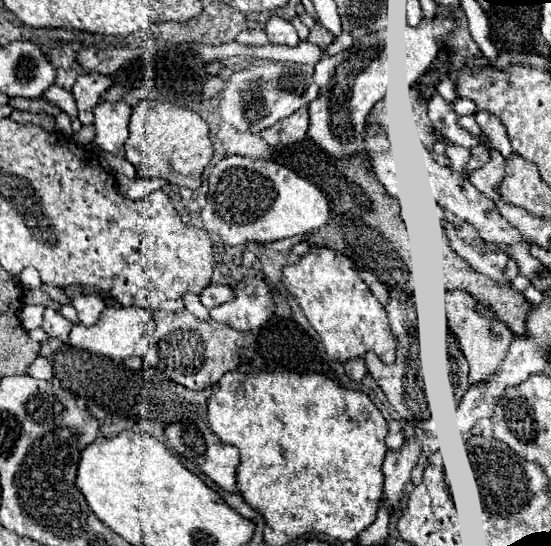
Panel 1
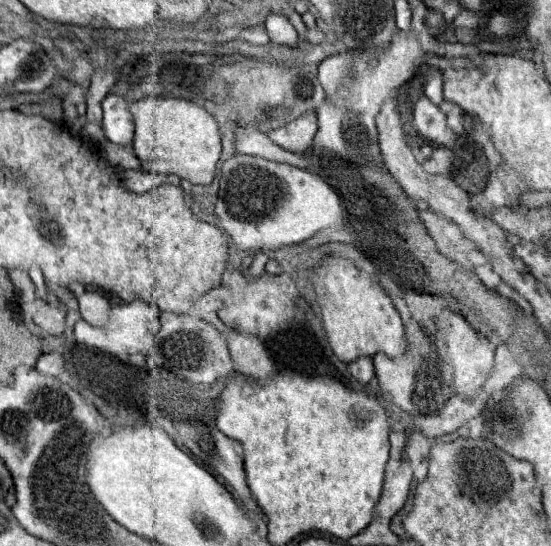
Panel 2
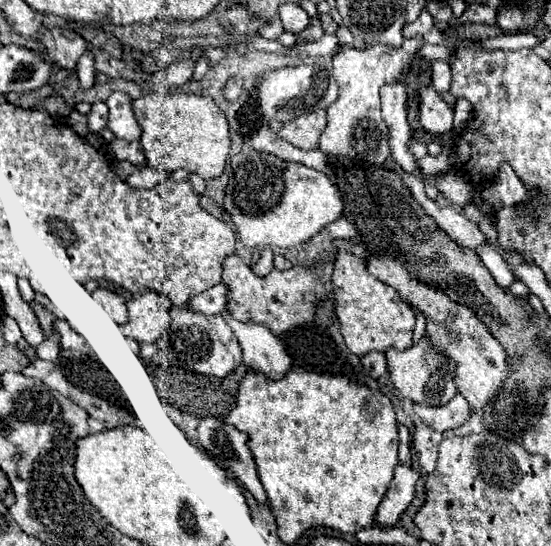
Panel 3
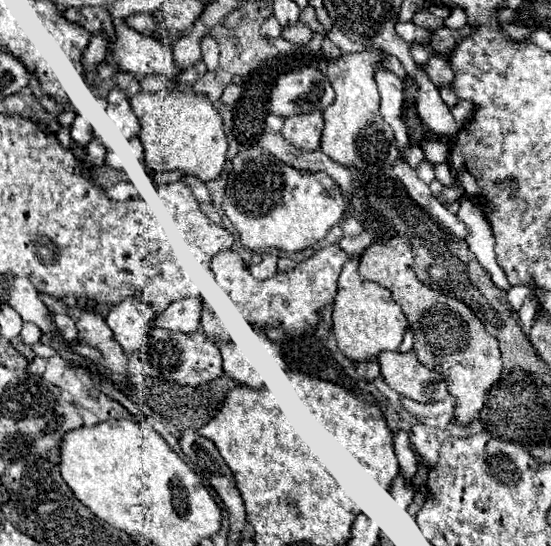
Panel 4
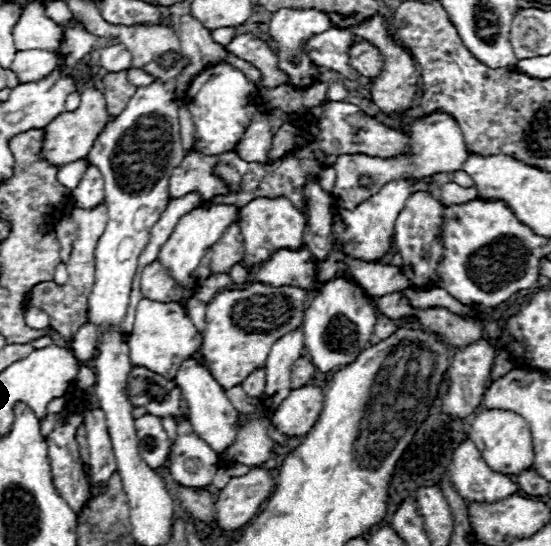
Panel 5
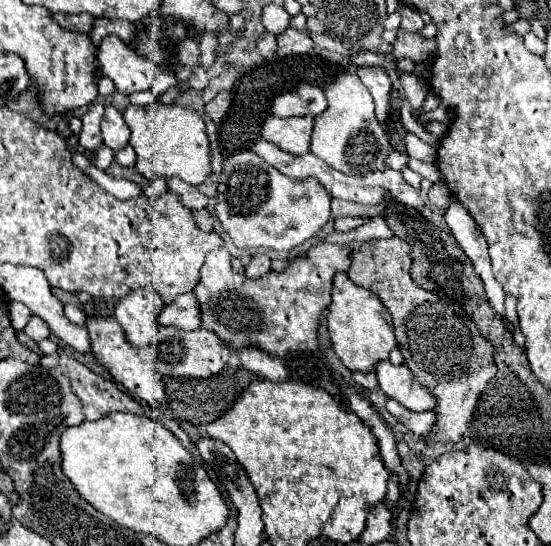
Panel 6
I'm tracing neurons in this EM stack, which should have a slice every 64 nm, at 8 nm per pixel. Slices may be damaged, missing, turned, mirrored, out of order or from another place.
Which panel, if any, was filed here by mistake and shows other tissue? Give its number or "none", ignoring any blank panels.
5

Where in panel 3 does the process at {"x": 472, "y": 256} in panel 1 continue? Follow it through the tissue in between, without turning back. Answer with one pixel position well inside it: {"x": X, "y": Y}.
{"x": 462, "y": 231}

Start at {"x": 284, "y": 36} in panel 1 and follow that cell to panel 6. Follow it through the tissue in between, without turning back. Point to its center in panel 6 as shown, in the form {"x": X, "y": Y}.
{"x": 276, "y": 20}

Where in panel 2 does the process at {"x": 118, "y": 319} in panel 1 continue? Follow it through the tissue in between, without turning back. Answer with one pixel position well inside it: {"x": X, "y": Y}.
{"x": 132, "y": 329}

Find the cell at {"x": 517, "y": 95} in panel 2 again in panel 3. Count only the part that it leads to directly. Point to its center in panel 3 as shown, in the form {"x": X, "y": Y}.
{"x": 522, "y": 116}

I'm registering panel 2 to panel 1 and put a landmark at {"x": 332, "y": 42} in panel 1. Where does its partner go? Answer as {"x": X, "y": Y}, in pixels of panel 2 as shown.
{"x": 334, "y": 43}

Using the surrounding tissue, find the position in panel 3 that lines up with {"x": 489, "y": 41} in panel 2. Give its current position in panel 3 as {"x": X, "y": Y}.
{"x": 496, "y": 37}

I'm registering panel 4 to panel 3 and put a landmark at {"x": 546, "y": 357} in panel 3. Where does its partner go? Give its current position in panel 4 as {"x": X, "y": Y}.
{"x": 542, "y": 354}

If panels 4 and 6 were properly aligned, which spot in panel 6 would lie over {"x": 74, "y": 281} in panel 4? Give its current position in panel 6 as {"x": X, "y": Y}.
{"x": 85, "y": 275}

